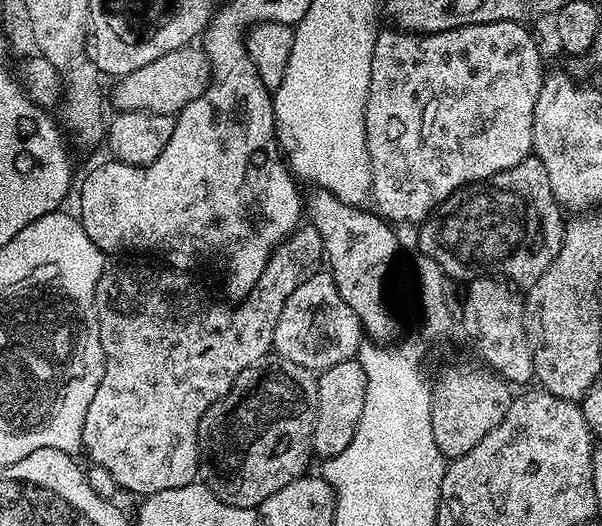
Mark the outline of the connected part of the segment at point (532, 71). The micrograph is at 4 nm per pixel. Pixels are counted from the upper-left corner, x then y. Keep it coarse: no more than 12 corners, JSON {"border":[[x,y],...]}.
{"border":[[512,20],[381,30],[371,202],[419,225],[533,154]]}

